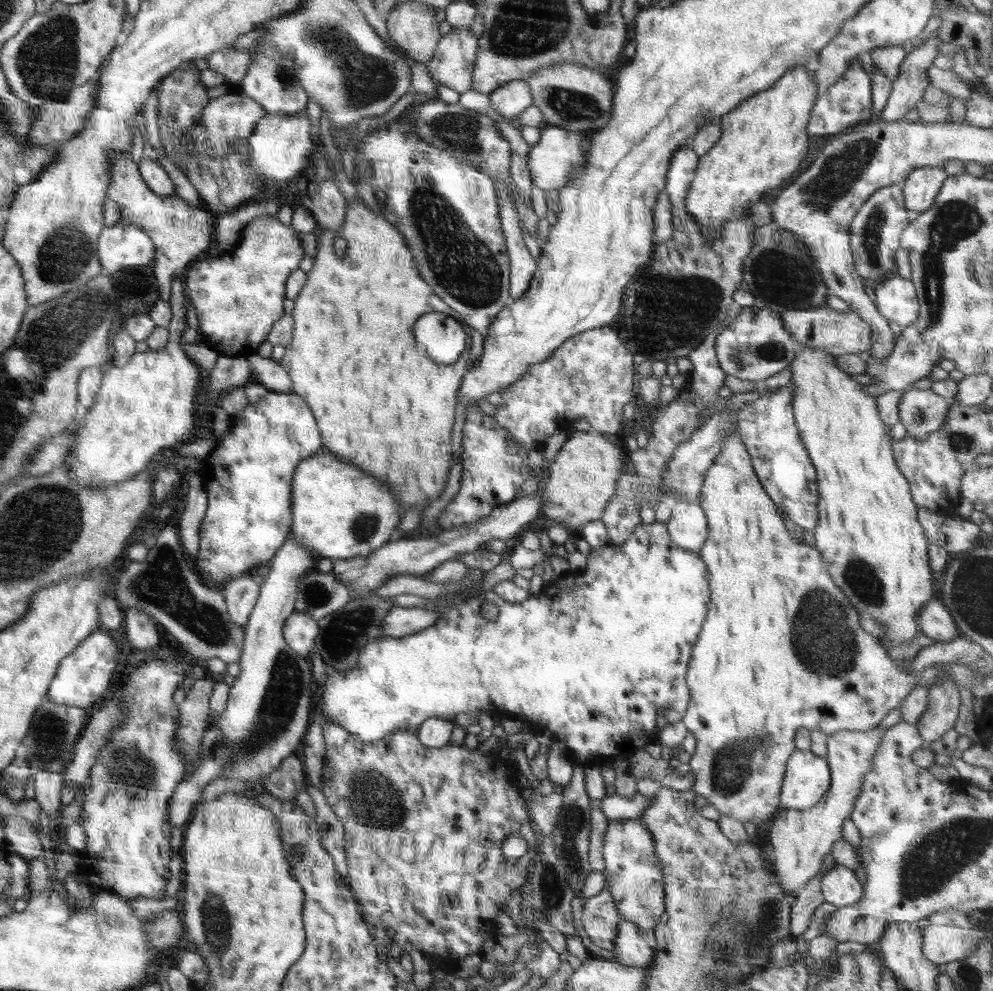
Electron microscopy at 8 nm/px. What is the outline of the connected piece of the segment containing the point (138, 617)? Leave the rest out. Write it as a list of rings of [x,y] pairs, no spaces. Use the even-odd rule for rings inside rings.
[[[128,607],[124,608],[124,615],[126,634],[134,648],[146,650],[146,648],[160,646],[157,624],[146,612],[138,607]]]

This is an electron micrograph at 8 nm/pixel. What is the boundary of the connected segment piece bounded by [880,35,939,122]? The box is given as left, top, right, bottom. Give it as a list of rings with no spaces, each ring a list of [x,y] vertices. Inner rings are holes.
[[[932,35],[905,56],[880,121],[903,120],[904,115],[915,108],[929,85],[927,70],[938,55],[938,38]]]

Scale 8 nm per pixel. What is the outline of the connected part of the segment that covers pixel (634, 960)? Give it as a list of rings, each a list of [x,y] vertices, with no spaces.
[[[628,921],[618,926],[618,935],[614,944],[614,958],[625,968],[647,966],[652,960],[653,949],[646,944],[642,930]]]

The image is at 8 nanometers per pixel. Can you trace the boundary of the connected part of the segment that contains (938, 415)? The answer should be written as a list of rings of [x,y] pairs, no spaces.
[[[909,388],[899,399],[899,421],[906,428],[906,436],[924,440],[938,432],[945,423],[952,402],[938,396],[931,389]]]

